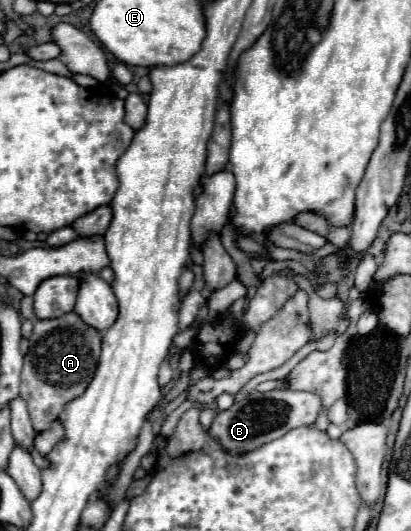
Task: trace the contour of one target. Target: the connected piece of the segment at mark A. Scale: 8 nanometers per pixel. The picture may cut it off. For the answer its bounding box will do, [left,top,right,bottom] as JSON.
[21,314,101,432]

